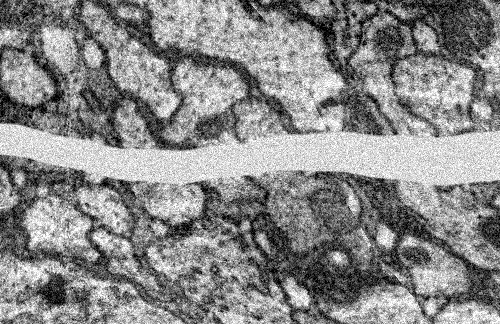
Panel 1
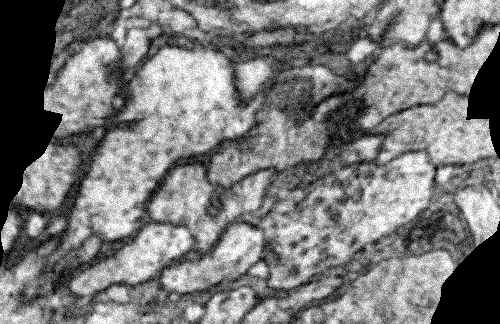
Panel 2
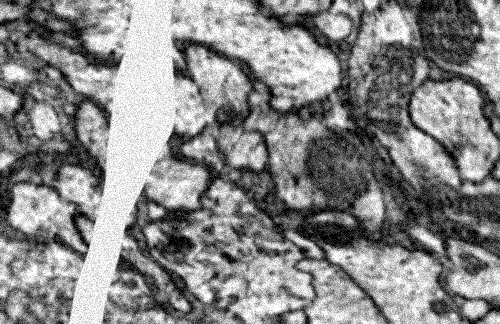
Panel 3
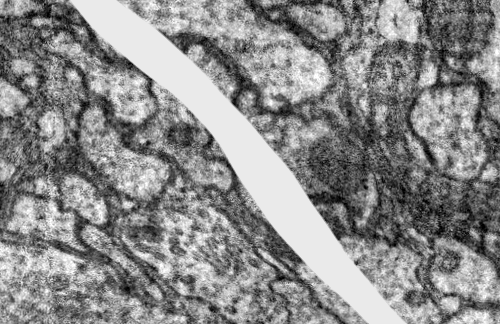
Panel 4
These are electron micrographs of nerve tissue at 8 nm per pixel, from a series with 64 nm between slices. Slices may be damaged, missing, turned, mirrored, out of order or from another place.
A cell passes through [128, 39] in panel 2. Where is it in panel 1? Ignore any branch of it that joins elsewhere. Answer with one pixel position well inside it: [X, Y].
[321, 8]

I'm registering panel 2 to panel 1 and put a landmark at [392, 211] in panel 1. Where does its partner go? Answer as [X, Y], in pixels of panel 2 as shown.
[338, 37]

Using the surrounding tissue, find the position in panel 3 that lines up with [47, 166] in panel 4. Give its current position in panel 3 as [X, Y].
[47, 158]

